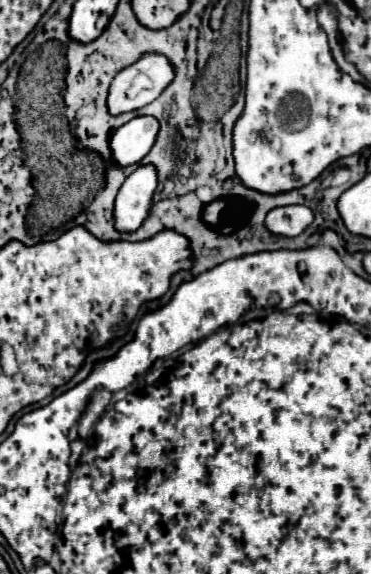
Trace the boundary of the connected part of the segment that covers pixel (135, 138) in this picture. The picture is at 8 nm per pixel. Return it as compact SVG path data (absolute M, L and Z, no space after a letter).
M135 117L119 127L111 137L111 157L115 167L129 167L141 163L149 153L157 135L157 121L153 117Z

